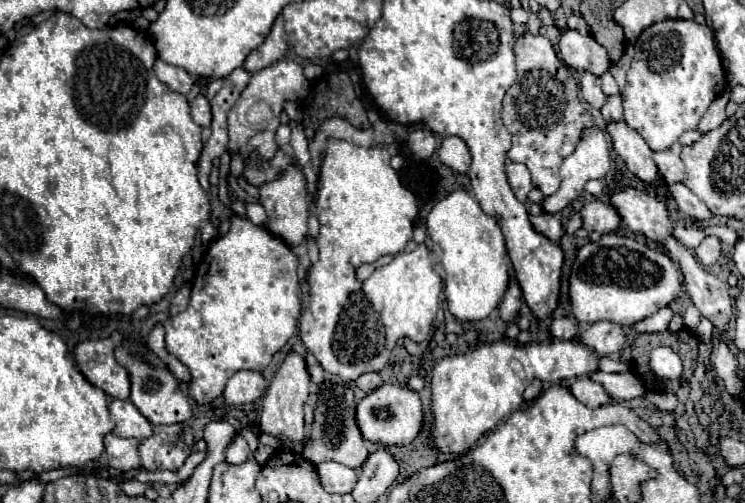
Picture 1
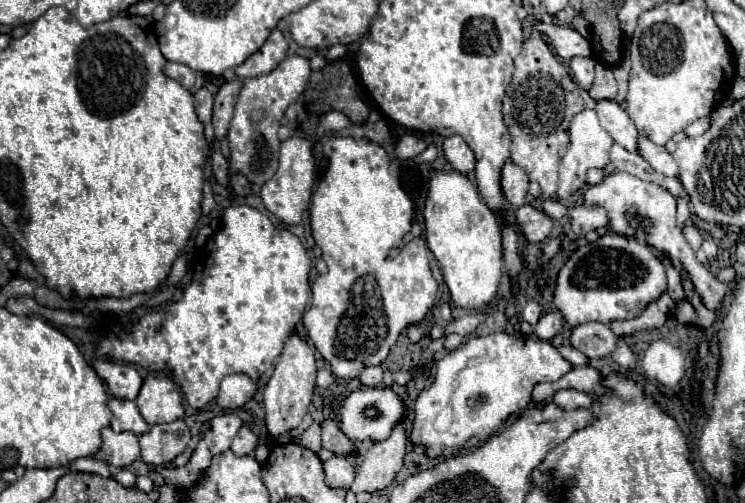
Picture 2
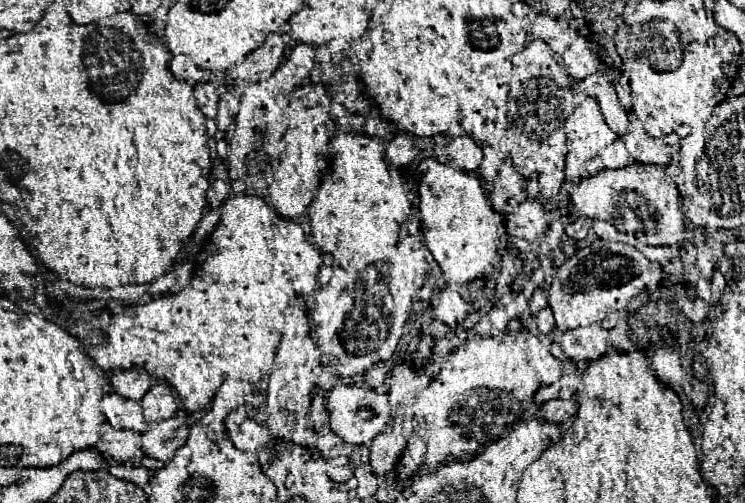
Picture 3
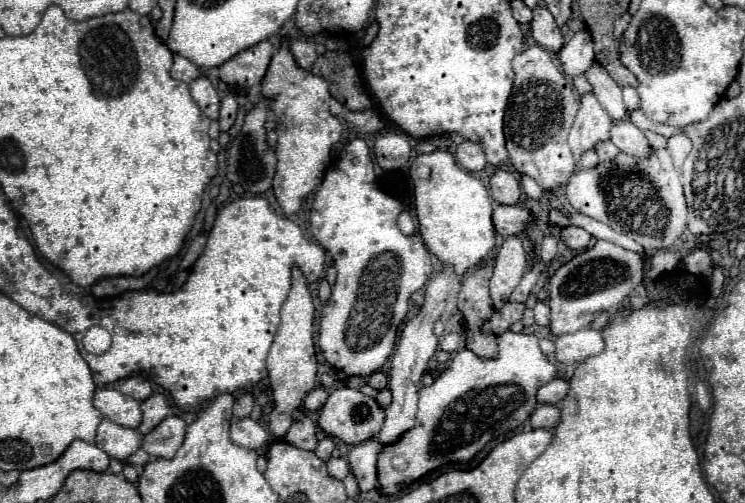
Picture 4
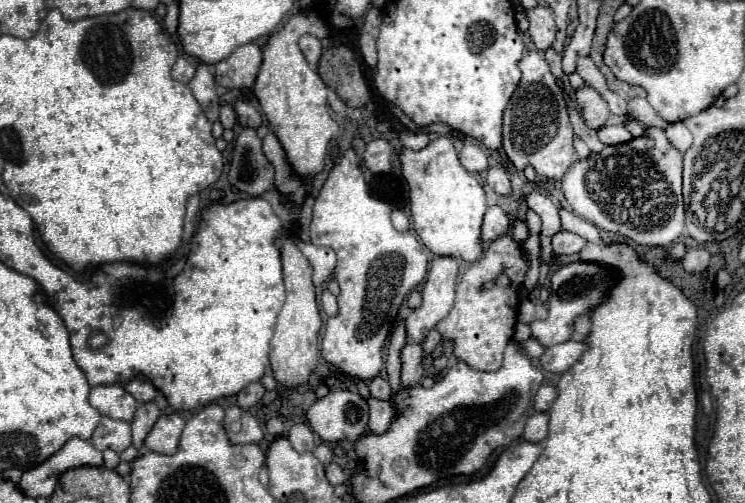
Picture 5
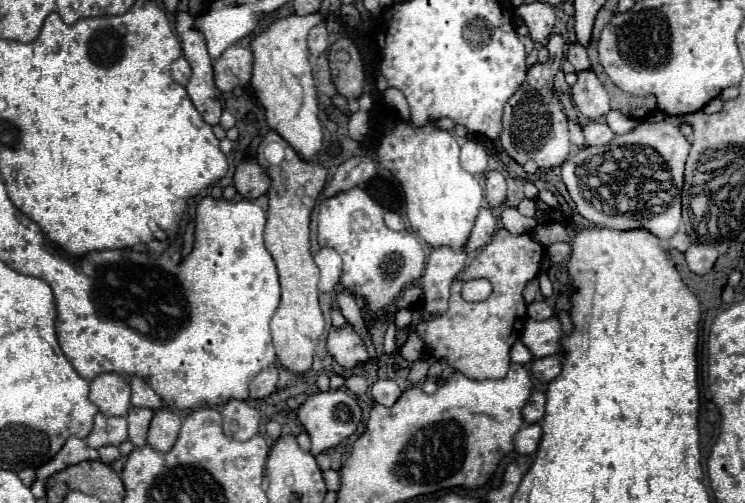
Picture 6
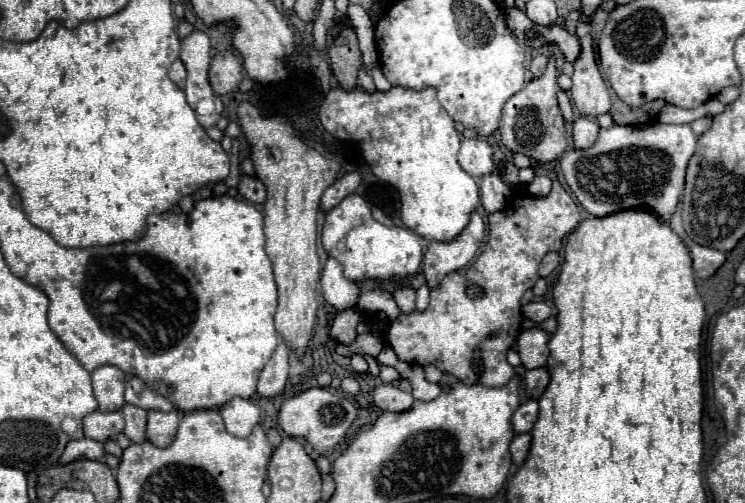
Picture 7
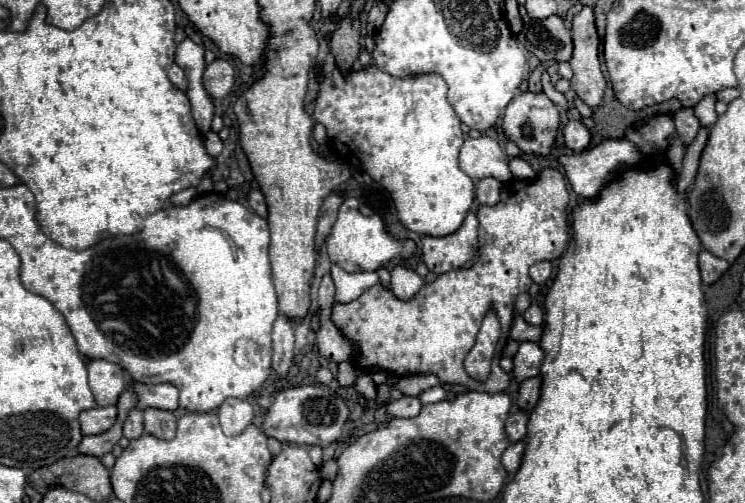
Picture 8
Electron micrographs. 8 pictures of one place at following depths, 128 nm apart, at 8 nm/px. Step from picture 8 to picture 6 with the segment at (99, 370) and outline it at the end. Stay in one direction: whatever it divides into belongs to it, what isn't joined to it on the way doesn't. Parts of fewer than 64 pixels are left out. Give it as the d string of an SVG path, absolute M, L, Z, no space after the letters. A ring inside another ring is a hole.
M104 372L92 380L90 400L106 416L126 416L130 408L130 386L114 372Z

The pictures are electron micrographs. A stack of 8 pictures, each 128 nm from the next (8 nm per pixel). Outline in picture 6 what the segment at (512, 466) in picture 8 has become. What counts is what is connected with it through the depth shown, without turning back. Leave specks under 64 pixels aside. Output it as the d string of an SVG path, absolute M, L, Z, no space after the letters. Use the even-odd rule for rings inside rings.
M526 424L520 428L520 432L516 434L516 440L514 440L514 448L520 456L532 456L538 448L538 442L540 442L540 424Z

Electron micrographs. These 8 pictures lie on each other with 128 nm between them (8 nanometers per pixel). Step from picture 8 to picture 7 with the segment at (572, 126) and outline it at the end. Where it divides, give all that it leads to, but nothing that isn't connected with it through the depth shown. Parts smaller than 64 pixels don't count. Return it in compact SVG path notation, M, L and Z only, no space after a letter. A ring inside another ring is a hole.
M578 118L574 120L574 132L572 132L572 138L574 138L574 148L590 148L594 144L594 140L598 138L598 130L600 126L596 124L594 118Z

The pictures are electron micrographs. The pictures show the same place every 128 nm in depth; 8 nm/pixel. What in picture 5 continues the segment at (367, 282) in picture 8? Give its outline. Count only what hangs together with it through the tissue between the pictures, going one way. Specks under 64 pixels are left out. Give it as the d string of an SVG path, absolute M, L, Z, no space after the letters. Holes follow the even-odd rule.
M296 240L298 242L298 248L304 250L304 256L312 262L312 268L314 268L314 284L320 286L324 284L334 268L336 268L336 252L332 248L326 248L326 246L316 246L316 244L304 244L302 240Z

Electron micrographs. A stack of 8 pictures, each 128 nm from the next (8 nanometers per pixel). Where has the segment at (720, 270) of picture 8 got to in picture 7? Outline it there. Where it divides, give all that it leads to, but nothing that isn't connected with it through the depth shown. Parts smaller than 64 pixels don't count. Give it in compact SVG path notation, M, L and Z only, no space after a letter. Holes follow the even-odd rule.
M690 246L690 254L694 260L694 272L698 278L710 278L726 260L726 256L714 248L706 246Z

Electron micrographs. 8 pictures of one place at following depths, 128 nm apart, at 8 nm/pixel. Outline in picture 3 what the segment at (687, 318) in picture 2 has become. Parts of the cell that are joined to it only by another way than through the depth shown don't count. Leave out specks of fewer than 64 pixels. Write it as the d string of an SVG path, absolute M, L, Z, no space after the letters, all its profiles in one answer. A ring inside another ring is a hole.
M694 298L694 300L688 300L684 304L684 316L690 320L690 322L696 322L696 320L702 320L710 310L710 304L704 302L702 298Z

